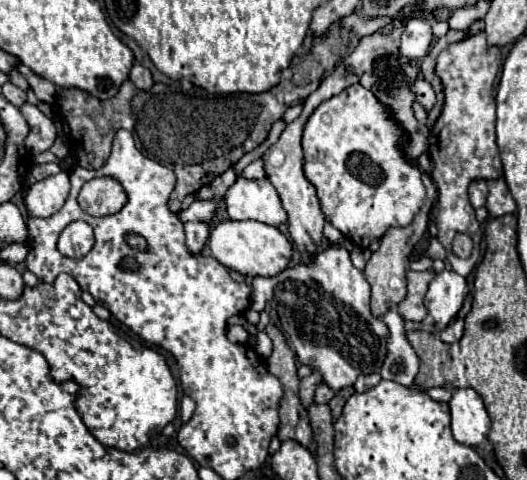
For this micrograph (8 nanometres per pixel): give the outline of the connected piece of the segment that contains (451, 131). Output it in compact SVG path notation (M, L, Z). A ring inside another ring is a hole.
M478 32L464 38L438 56L436 74L444 84L446 102L434 128L430 130L430 158L434 162L432 180L438 186L438 200L432 208L432 218L438 226L438 238L448 250L448 262L460 276L468 276L480 260L480 224L474 216L474 208L468 200L468 184L472 180L488 180L502 176L500 152L496 146L496 102L492 86L500 68L500 50L486 44L486 34ZM458 232L468 234L474 240L474 252L470 258L458 258L452 254L452 240Z

